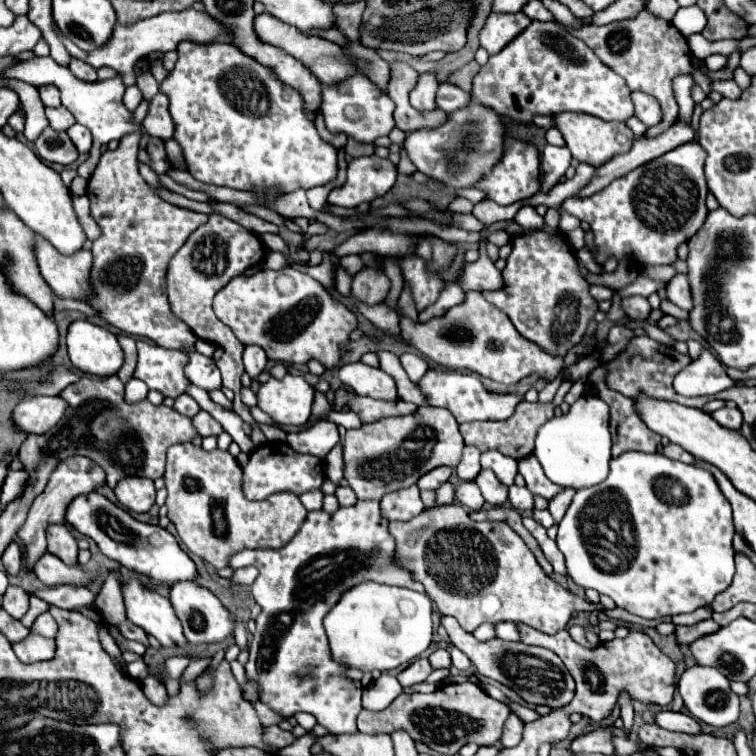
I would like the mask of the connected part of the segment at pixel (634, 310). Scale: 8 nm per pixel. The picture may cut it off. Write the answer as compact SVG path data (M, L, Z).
M630 296L630 298L624 298L622 300L622 308L626 312L628 318L632 320L646 320L652 312L652 306L648 304L646 298L642 296Z

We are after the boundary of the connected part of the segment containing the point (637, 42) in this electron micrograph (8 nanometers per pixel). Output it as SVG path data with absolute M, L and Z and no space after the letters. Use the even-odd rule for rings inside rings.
M644 10L644 14L638 14L632 22L612 22L608 26L580 26L580 28L566 28L572 36L584 40L594 54L616 74L620 74L630 90L640 90L650 96L656 96L662 110L664 110L664 122L656 126L654 130L646 132L646 136L660 134L668 126L672 126L678 118L678 104L672 90L672 80L680 74L690 74L694 78L694 84L702 86L704 94L708 96L712 92L712 78L702 74L700 70L692 68L692 52L686 42L686 38L666 20L656 18Z

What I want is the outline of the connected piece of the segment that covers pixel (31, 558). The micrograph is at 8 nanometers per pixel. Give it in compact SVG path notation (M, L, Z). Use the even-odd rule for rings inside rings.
M84 456L66 458L54 468L54 472L50 474L46 490L40 496L36 496L36 500L34 500L30 512L28 512L26 522L22 524L22 528L16 534L20 538L20 542L22 542L22 546L26 548L26 554L24 554L24 560L26 560L24 570L26 572L34 572L34 564L46 552L46 526L48 524L62 524L66 508L68 508L68 502L72 498L76 498L78 494L86 494L86 492L96 490L100 484L104 484L104 480L106 480L104 470L100 466L96 466L92 460L84 458Z

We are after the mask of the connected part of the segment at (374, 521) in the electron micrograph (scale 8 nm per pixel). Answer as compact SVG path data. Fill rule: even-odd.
M358 500L354 506L338 508L334 514L328 514L324 510L308 512L304 524L296 532L296 536L282 546L280 550L270 548L256 548L256 550L242 550L234 556L230 556L229 565L233 569L241 564L250 564L260 570L256 582L254 582L254 600L262 608L262 612L256 618L256 632L250 642L250 660L246 664L246 676L260 682L262 688L262 702L272 706L278 714L292 716L296 712L308 712L316 716L318 724L328 728L332 734L348 734L356 732L356 716L362 710L362 684L352 682L344 678L344 666L336 666L336 660L328 654L328 640L322 626L324 616L328 610L340 600L340 594L348 590L348 586L354 586L356 582L372 580L392 586L406 586L412 590L424 592L418 582L412 582L412 576L408 570L400 570L392 562L392 550L394 542L388 534L388 522L380 516L378 502L364 502ZM298 668L310 668L308 678L298 678Z

